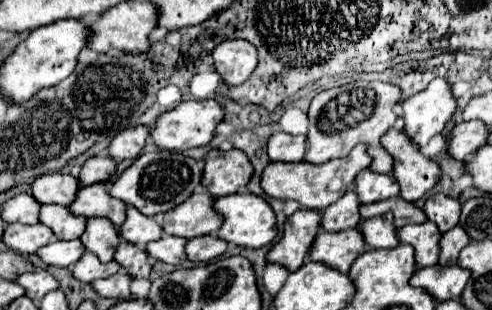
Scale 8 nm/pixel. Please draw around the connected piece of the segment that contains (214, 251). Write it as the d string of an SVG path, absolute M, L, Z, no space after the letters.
M202 235L186 243L186 255L192 263L206 263L210 259L216 259L224 255L226 249L228 249L228 243L220 241L220 237L216 235Z

